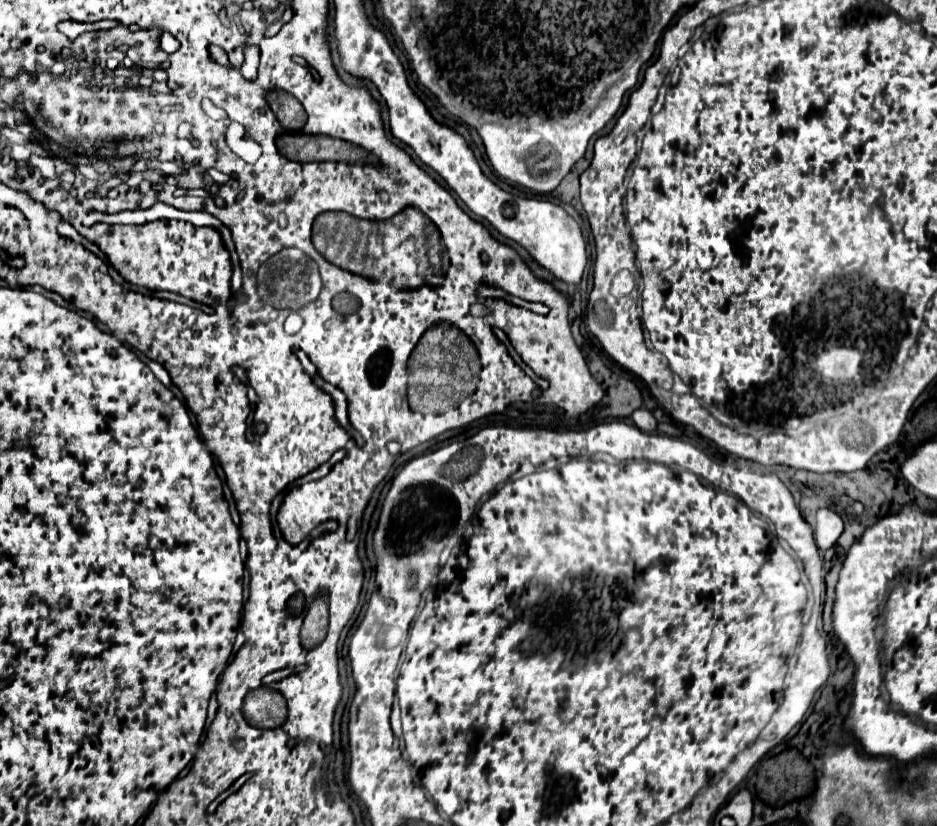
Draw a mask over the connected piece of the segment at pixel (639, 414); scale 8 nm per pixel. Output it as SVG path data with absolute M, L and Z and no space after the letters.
M637 408L637 410L631 414L631 418L633 418L635 426L637 426L639 430L643 430L643 432L655 432L655 428L657 428L657 422L655 422L653 414L651 414L649 410L645 410L645 408Z

